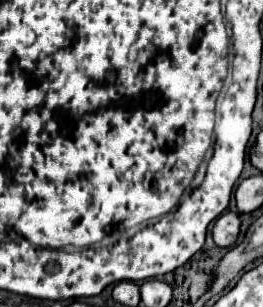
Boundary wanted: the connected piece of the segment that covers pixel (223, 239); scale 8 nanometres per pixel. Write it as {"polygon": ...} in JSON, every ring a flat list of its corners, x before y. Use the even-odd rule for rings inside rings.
{"polygon":[[225,212,215,220,213,226,213,240,217,246,227,248,233,246,241,228,241,218,237,212]]}

